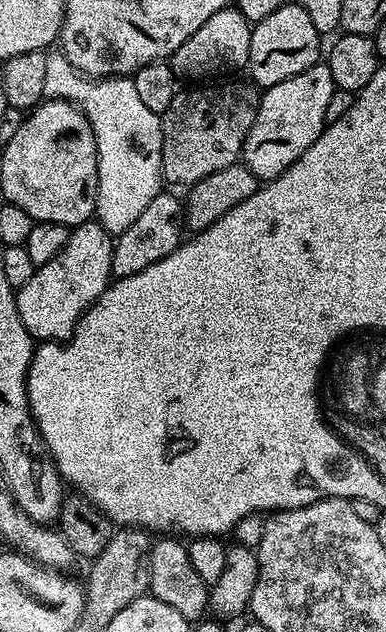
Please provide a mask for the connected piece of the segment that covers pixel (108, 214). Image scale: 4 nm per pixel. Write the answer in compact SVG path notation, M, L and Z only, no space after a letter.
M63 55L47 56L47 80L43 82L43 91L46 98L73 102L91 123L91 131L95 135L97 144L97 212L95 217L108 233L114 235L122 233L127 227L131 227L131 223L135 223L135 219L139 219L140 213L147 208L147 203L151 203L151 199L155 199L155 195L163 189L161 171L163 131L159 114L150 111L139 100L132 76L86 79L78 74L71 62Z

